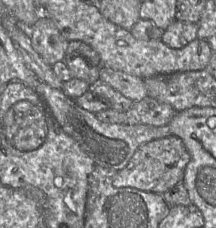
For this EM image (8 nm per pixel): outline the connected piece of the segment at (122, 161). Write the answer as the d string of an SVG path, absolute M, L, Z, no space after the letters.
M39 81L38 94L42 97L63 131L71 136L98 166L120 171L128 164L141 145L171 135L168 124L152 126L142 123L128 125L125 123L102 122L94 113L81 108L74 99L66 96L61 89L53 88L42 81Z

